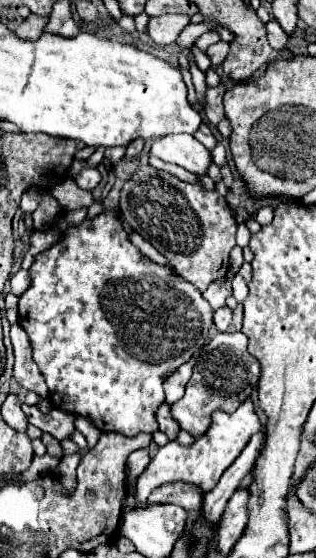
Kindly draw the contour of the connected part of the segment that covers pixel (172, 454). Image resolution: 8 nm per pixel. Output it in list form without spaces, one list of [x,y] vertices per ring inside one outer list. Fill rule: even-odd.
[[[247,398],[231,414],[223,412],[223,410],[213,412],[211,422],[213,424],[209,426],[209,430],[203,436],[199,436],[191,446],[181,446],[177,442],[167,442],[165,446],[161,446],[157,456],[147,466],[147,470],[137,478],[137,492],[135,492],[135,496],[125,496],[123,498],[123,508],[131,508],[133,510],[135,506],[147,506],[147,498],[149,498],[149,494],[155,488],[159,488],[159,486],[163,486],[167,482],[177,482],[177,480],[195,484],[195,486],[203,488],[203,492],[213,490],[217,486],[221,474],[243,452],[243,448],[251,440],[251,436],[263,428],[259,418],[257,418],[257,414],[255,414],[251,398]]]

